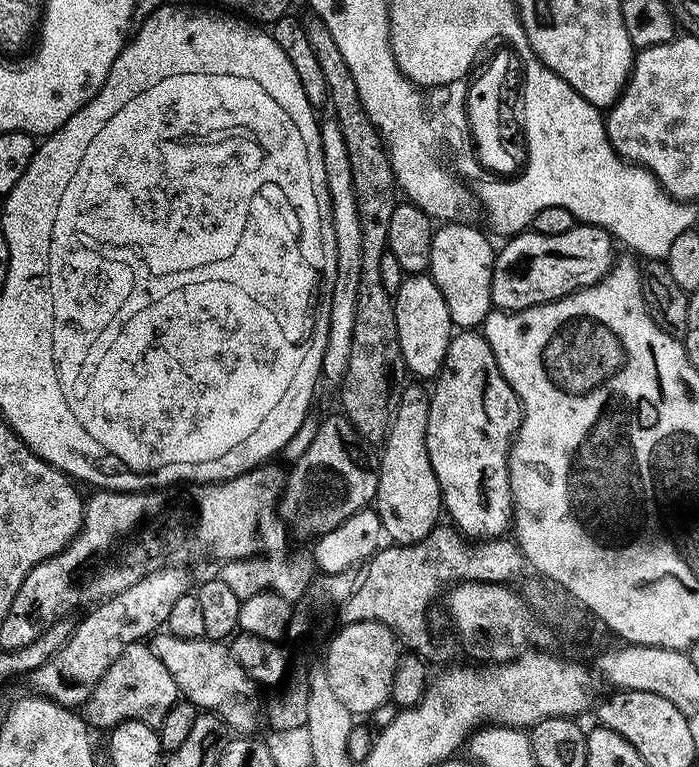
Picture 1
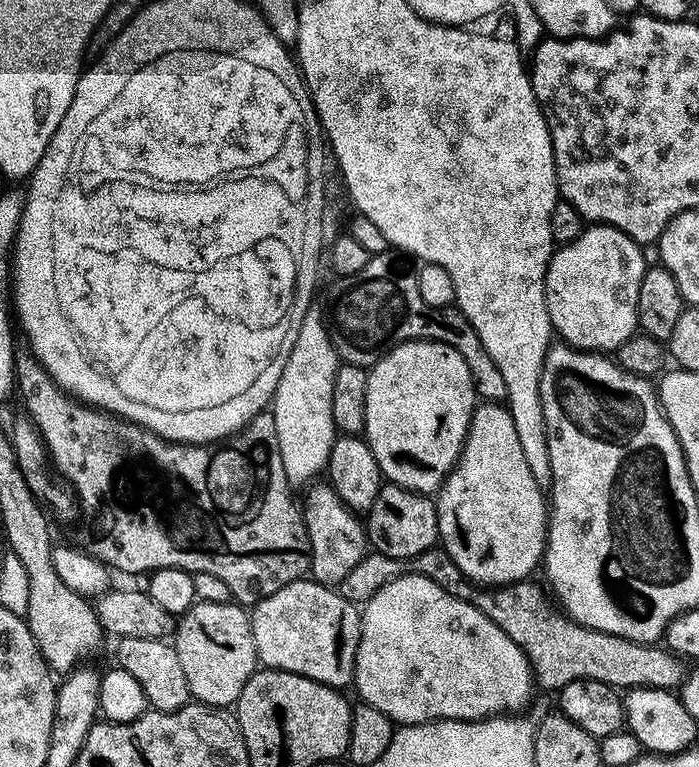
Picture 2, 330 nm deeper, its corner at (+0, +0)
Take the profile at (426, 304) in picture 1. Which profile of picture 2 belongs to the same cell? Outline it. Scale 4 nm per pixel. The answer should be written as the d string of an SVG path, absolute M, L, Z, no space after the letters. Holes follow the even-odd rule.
M425 338L399 344L372 365L363 435L385 481L409 492L432 494L452 471L478 403L464 355L451 343Z

